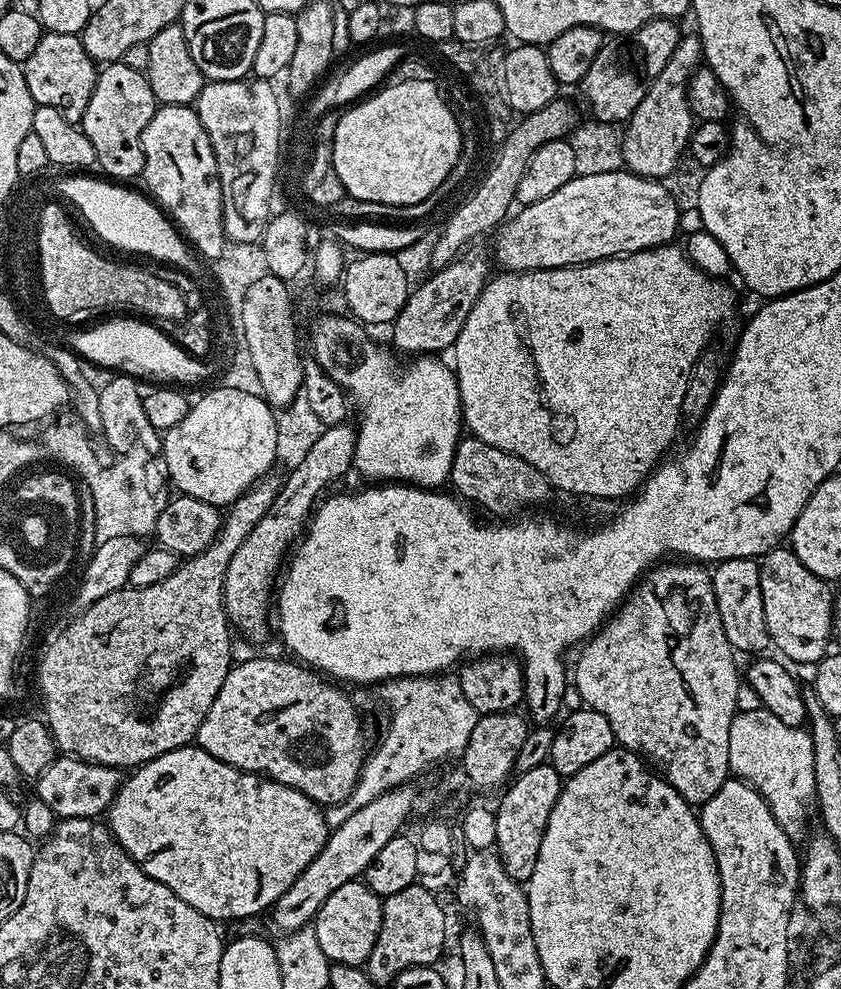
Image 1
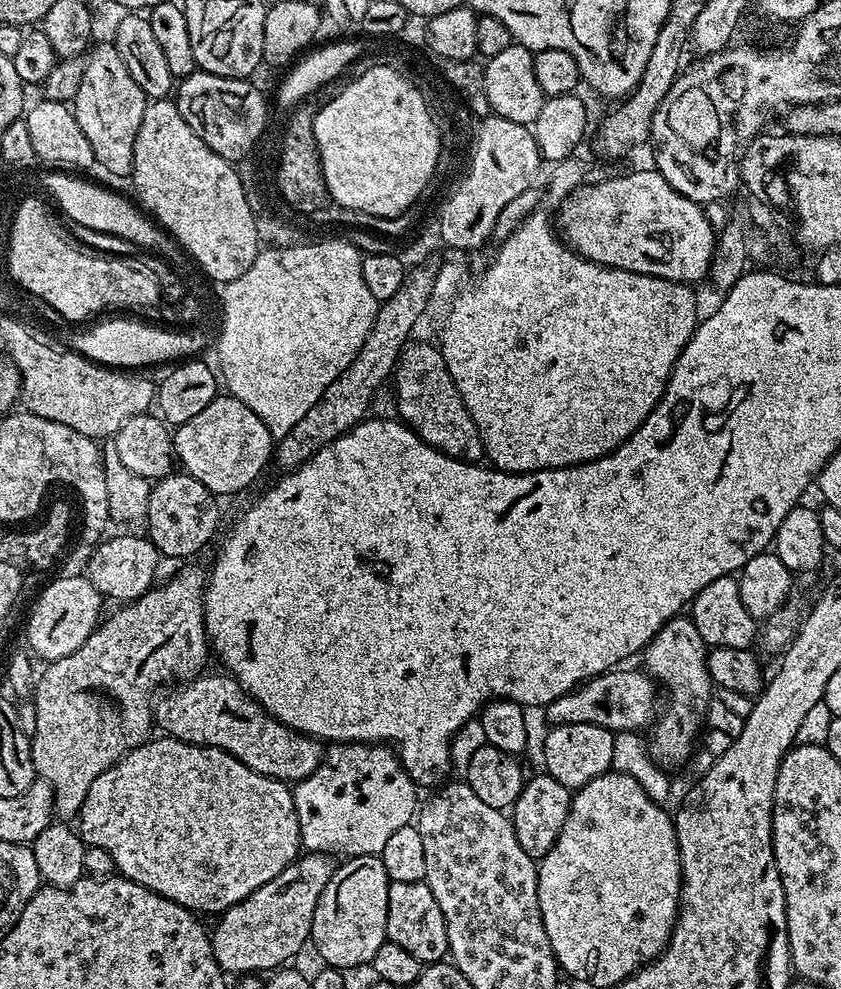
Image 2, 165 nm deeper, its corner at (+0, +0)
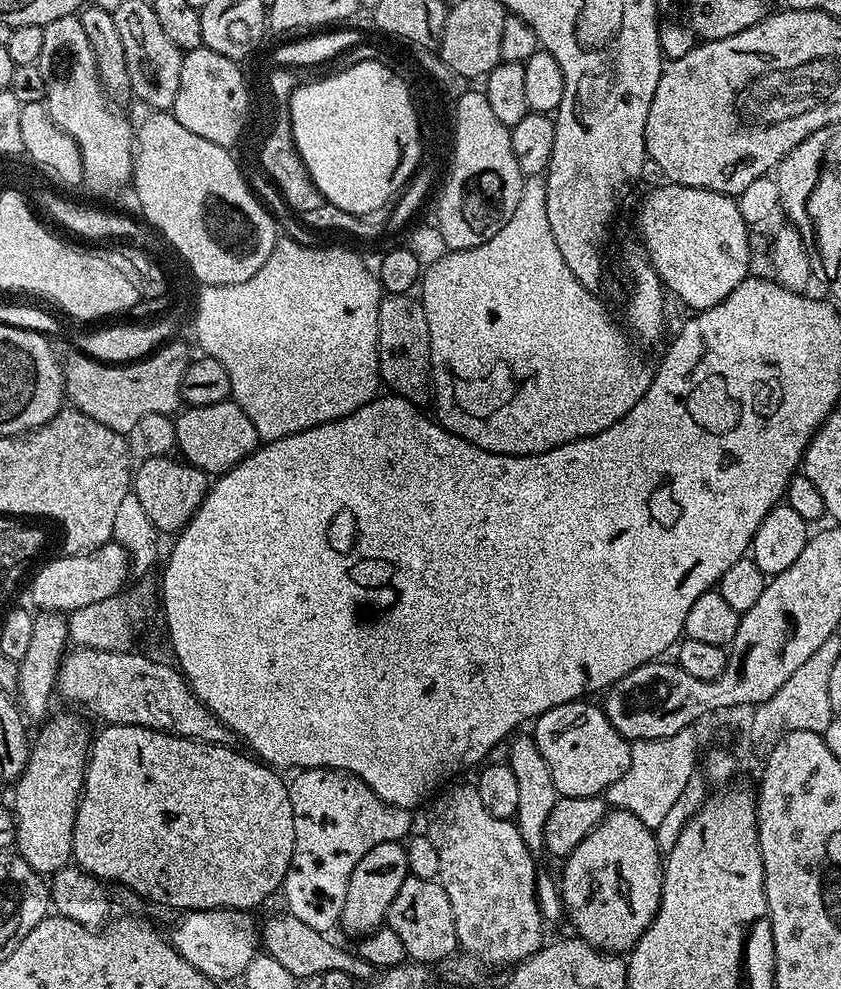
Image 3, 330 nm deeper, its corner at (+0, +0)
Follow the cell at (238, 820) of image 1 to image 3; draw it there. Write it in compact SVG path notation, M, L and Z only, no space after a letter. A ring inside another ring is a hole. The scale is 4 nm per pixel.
M109 724L101 727L101 732L95 733L90 744L88 754L88 771L84 774L84 792L80 795L80 805L76 811L76 821L74 822L74 842L72 843L72 860L79 867L83 868L90 875L103 882L117 880L120 884L125 884L132 892L137 892L140 896L145 896L148 900L157 900L160 904L169 904L172 908L184 908L180 910L199 910L201 908L238 908L241 910L255 909L255 904L263 902L267 896L272 896L281 891L284 876L288 873L288 867L292 864L294 854L294 810L290 806L290 794L288 784L280 781L281 773L273 770L269 765L253 758L251 755L243 756L240 752L235 752L232 746L222 744L208 744L204 740L187 740L185 736L173 736L171 732L158 732L154 728L143 728L137 724Z

